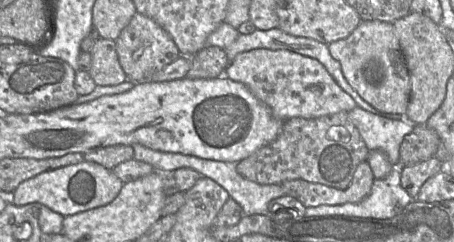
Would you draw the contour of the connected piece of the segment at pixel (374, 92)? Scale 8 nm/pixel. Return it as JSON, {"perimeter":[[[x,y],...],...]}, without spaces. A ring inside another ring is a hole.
{"perimeter":[[[362,20],[348,37],[327,45],[331,56],[339,61],[345,79],[361,98],[381,112],[406,113],[410,76],[393,23]]]}

